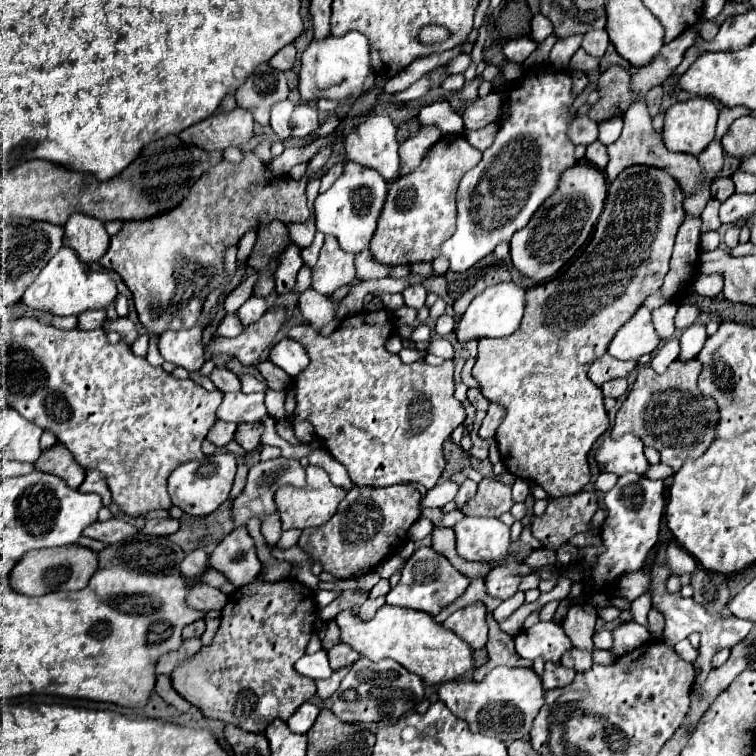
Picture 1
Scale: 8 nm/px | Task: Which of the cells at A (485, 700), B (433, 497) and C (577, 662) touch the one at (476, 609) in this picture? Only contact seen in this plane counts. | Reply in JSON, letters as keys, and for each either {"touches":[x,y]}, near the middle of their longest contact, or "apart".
{"A":"apart","B":"apart","C":"apart"}

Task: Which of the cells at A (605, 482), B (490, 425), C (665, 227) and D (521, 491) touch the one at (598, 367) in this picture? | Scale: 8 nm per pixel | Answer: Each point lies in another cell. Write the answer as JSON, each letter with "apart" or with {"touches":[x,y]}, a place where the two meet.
{"A":"apart","B":"apart","C":{"touches":[589,368]},"D":"apart"}

